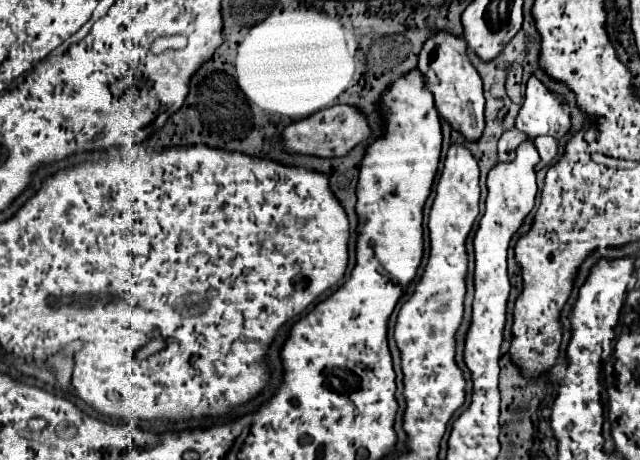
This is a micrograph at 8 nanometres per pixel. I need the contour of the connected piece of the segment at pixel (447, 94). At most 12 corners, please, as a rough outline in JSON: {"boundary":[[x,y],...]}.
{"boundary":[[437,31],[419,71],[439,115],[475,141],[485,127],[481,77],[465,37]]}

